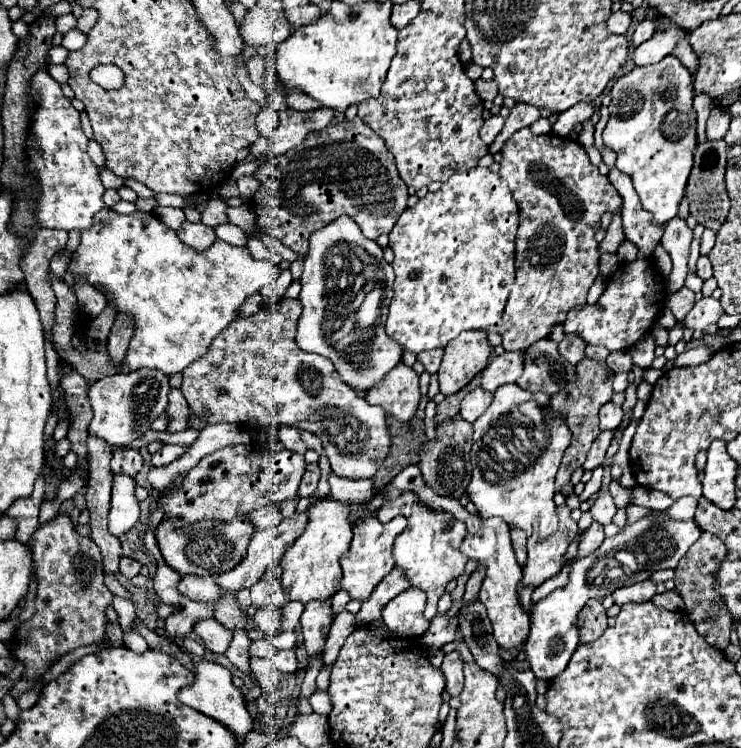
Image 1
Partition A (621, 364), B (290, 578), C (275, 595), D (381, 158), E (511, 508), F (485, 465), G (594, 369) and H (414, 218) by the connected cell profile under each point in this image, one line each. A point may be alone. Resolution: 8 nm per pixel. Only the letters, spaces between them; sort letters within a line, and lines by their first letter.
A
B
C
D
E F
G
H

